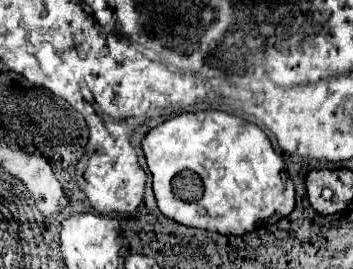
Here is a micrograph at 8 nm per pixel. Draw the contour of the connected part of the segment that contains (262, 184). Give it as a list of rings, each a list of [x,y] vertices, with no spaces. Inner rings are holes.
[[[217,110],[189,112],[153,128],[145,136],[141,148],[153,178],[153,192],[159,210],[163,216],[183,226],[211,230],[223,236],[243,236],[257,226],[279,222],[295,208],[295,186],[285,172],[285,162],[271,148],[265,132],[253,122]]]

